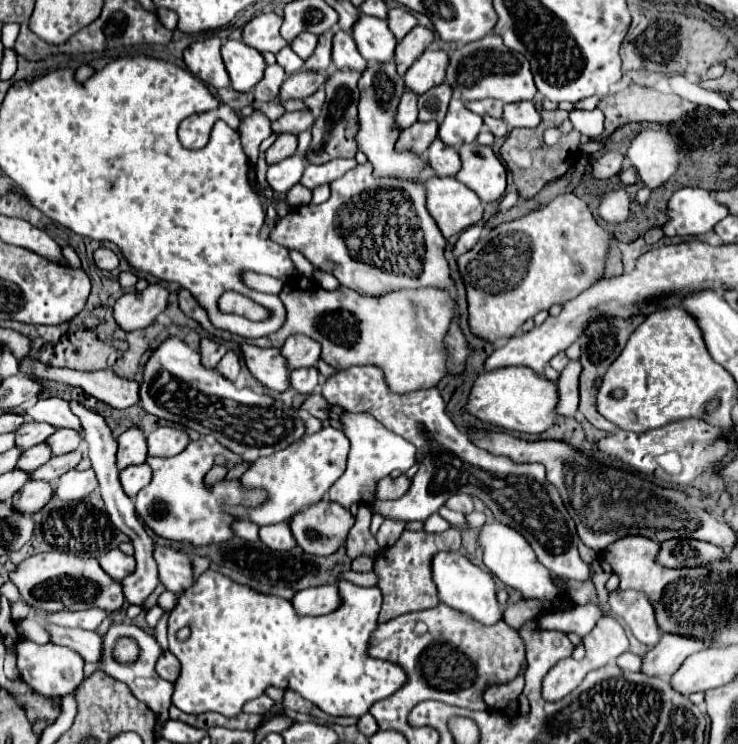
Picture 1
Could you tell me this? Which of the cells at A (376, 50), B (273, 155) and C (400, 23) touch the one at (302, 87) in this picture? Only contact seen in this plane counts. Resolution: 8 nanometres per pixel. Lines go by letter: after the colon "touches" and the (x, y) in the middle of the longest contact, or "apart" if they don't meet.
A: apart
B: apart
C: apart

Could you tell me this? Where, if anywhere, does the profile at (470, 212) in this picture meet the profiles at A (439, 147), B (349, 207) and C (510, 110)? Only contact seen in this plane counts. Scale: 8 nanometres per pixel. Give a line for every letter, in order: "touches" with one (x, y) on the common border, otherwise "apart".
A: touches (442, 176)
B: touches (428, 211)
C: apart

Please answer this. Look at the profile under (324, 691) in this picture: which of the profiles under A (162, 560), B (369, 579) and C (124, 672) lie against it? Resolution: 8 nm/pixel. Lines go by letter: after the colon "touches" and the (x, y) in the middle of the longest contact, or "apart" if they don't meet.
A: touches (187, 588)
B: touches (356, 583)
C: touches (172, 693)

